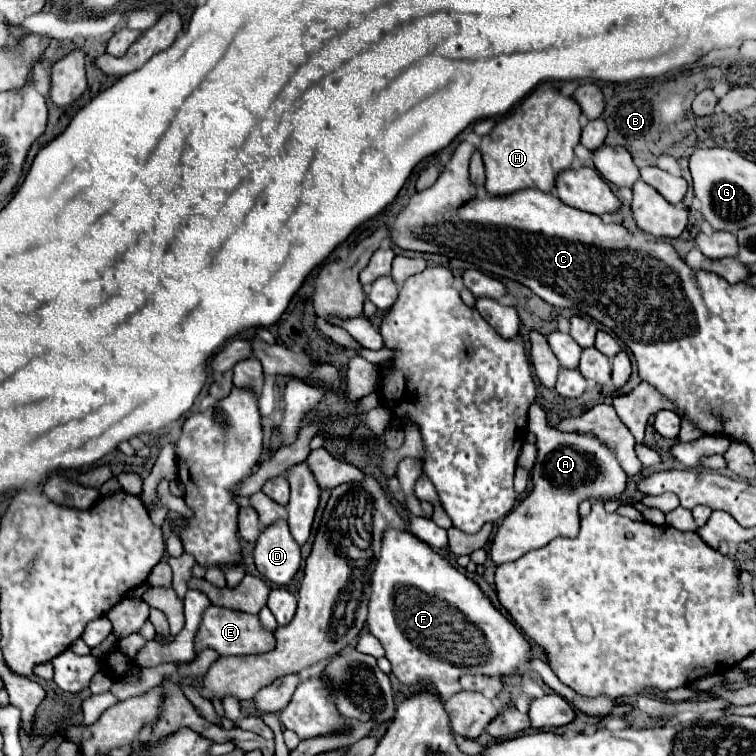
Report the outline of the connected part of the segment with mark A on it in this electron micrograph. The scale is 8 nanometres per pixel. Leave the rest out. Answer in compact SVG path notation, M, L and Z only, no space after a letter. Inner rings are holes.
M532 404L528 410L528 430L538 438L538 460L532 468L534 490L522 498L498 526L490 546L490 558L496 566L514 562L558 536L574 538L580 528L580 500L616 500L626 488L626 472L620 468L614 454L594 436L548 428L544 422L544 410L538 404Z

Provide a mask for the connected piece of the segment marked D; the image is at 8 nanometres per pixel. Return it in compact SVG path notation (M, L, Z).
M276 520L262 530L254 548L258 572L272 584L288 584L300 568L300 546L292 538L286 520Z

